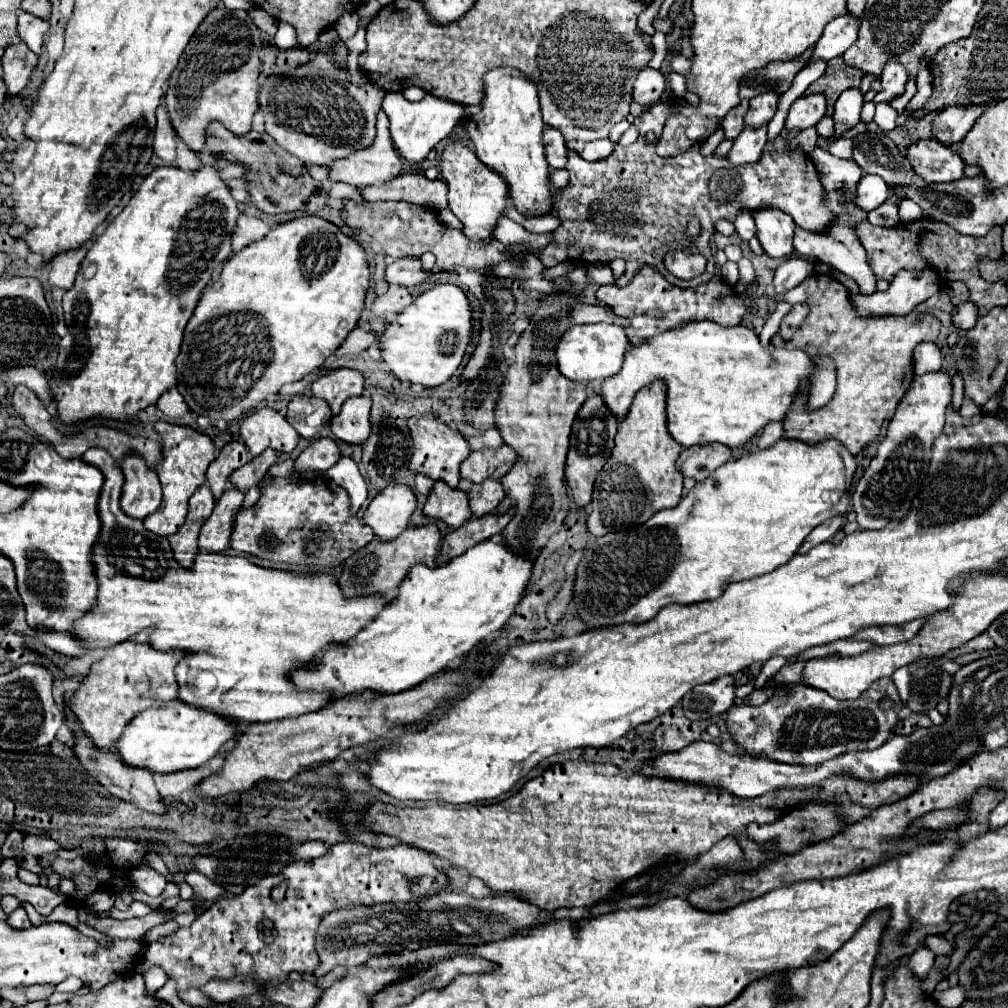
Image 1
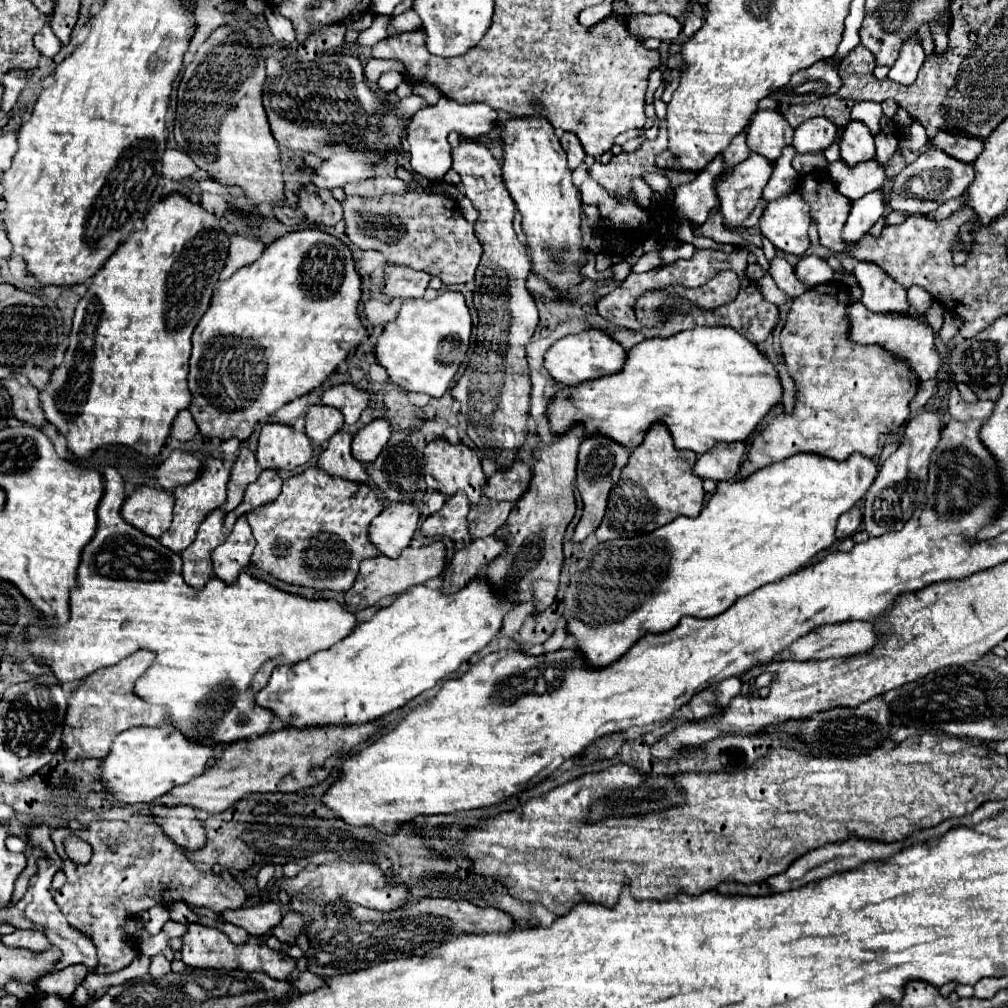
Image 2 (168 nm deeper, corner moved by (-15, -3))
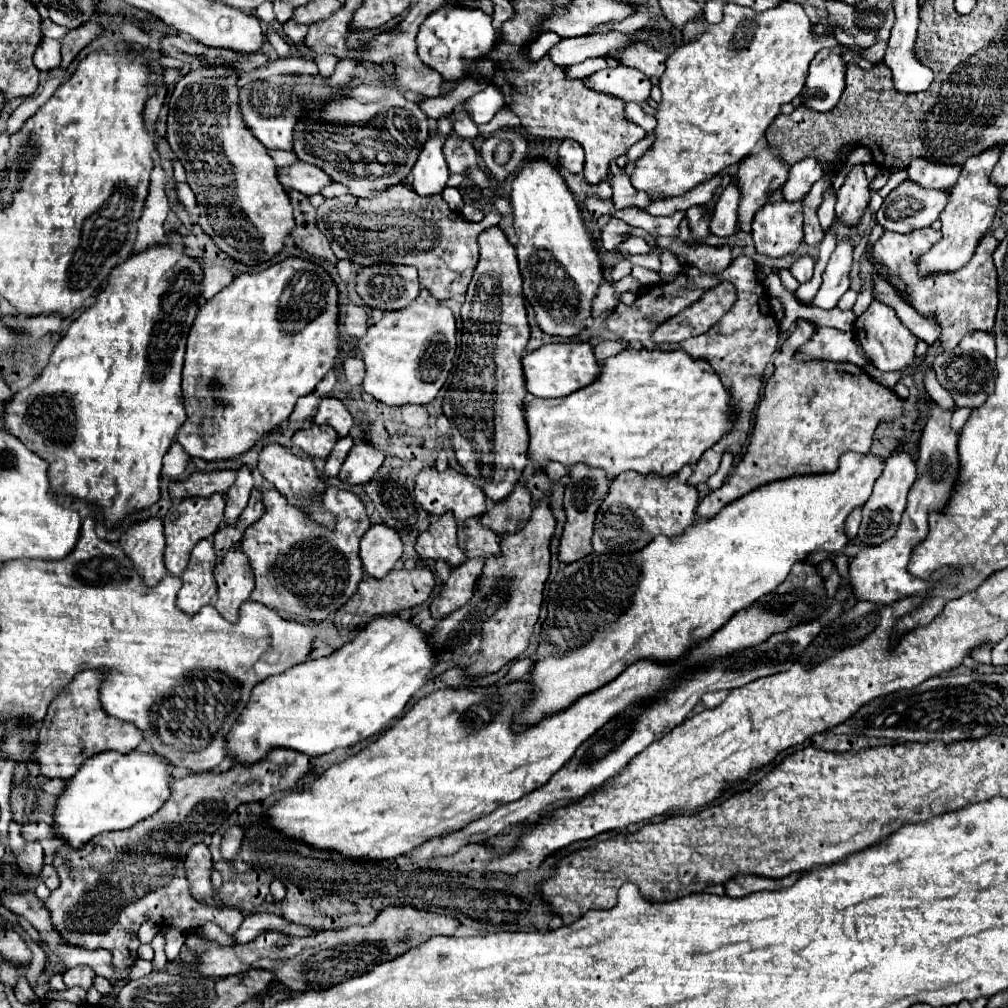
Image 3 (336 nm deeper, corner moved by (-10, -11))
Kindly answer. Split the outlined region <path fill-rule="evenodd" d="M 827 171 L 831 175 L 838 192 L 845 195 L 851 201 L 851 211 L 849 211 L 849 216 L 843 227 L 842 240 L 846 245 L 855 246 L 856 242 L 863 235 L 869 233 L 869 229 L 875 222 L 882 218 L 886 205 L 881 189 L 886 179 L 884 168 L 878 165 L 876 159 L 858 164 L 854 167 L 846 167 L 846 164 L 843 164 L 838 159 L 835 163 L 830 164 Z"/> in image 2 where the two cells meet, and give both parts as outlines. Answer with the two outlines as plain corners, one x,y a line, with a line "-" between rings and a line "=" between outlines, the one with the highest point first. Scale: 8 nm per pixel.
838,159
830,164
827,171
838,192
845,195
851,203
863,198
869,192
880,190
886,179
884,168
878,165
876,159
854,167
846,167
846,164
=
882,189
869,192
863,198
851,203
851,211
842,231
842,240
846,245
855,246
863,235
882,218
886,203

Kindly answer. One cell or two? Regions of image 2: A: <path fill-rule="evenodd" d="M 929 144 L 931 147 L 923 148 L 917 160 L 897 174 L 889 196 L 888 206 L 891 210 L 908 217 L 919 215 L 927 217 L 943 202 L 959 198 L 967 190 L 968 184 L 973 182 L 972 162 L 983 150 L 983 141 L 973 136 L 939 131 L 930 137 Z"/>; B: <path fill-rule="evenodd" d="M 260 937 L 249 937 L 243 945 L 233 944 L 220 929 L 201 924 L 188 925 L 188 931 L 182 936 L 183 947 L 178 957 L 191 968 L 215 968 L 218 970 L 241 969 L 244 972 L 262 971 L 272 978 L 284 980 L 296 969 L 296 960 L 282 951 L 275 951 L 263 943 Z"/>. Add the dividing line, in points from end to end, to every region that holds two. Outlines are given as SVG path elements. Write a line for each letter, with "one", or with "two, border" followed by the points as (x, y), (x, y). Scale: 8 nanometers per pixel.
A: two, border (931, 147), (938, 147), (960, 162), (971, 163)
B: one

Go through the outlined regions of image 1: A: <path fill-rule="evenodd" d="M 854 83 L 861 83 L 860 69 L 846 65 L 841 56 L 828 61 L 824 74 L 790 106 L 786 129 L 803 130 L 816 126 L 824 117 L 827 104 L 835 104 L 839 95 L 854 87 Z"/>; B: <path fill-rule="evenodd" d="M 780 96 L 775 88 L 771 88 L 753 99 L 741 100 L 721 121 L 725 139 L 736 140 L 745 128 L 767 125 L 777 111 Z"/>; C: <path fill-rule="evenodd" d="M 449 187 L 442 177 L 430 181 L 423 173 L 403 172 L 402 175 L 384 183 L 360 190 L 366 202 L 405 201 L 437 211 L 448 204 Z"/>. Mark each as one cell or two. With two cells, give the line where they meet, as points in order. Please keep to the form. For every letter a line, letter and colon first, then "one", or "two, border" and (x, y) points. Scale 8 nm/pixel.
A: two, border (804, 94), (820, 92), (825, 97), (827, 103)
B: two, border (749, 100), (748, 108), (743, 116), (745, 127)
C: one

